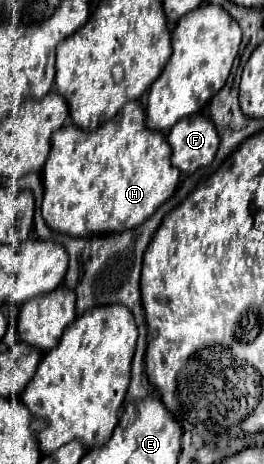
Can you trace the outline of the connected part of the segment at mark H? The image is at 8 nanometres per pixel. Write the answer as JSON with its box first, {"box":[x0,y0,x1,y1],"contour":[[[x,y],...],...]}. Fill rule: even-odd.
{"box":[42,101,180,235],"contour":[[[128,101],[108,123],[94,131],[62,127],[52,135],[52,149],[44,165],[42,215],[50,229],[68,235],[122,233],[144,223],[164,201],[168,201],[180,181],[180,171],[170,161],[170,145],[160,131],[146,125],[146,111],[140,101]]]}

